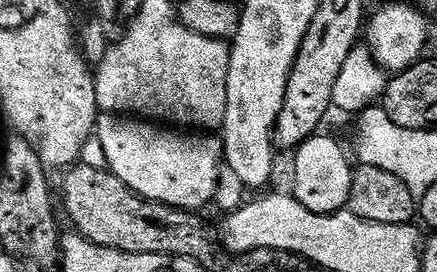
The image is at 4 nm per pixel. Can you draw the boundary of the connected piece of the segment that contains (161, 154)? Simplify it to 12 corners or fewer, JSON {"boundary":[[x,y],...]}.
{"boundary":[[102,115],[110,172],[139,197],[202,211],[217,136]]}

